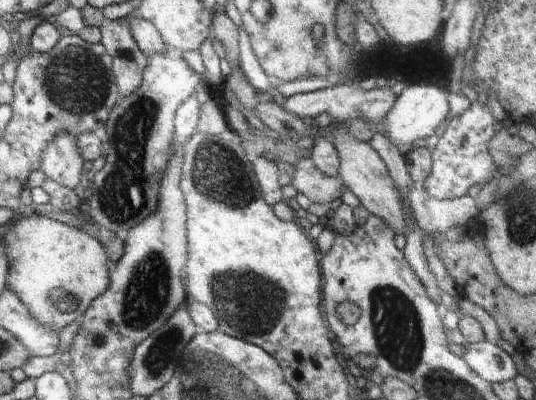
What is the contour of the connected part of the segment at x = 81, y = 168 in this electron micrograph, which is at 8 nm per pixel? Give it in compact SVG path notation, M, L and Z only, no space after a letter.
M67 129L50 145L45 154L43 172L48 178L71 189L89 185L86 160L78 144L80 136Z

